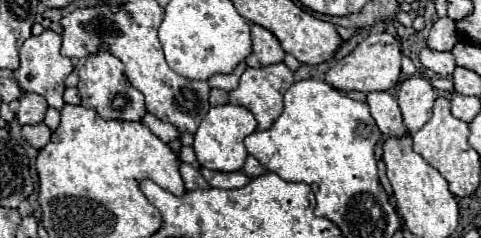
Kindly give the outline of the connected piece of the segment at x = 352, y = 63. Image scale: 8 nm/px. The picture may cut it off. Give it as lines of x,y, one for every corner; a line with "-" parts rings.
370,32
346,58
338,60
326,72
326,82
340,92
360,90
368,94
368,92
392,90
400,80
400,62
402,62
402,50
398,38
394,38
388,32
380,32
380,34

